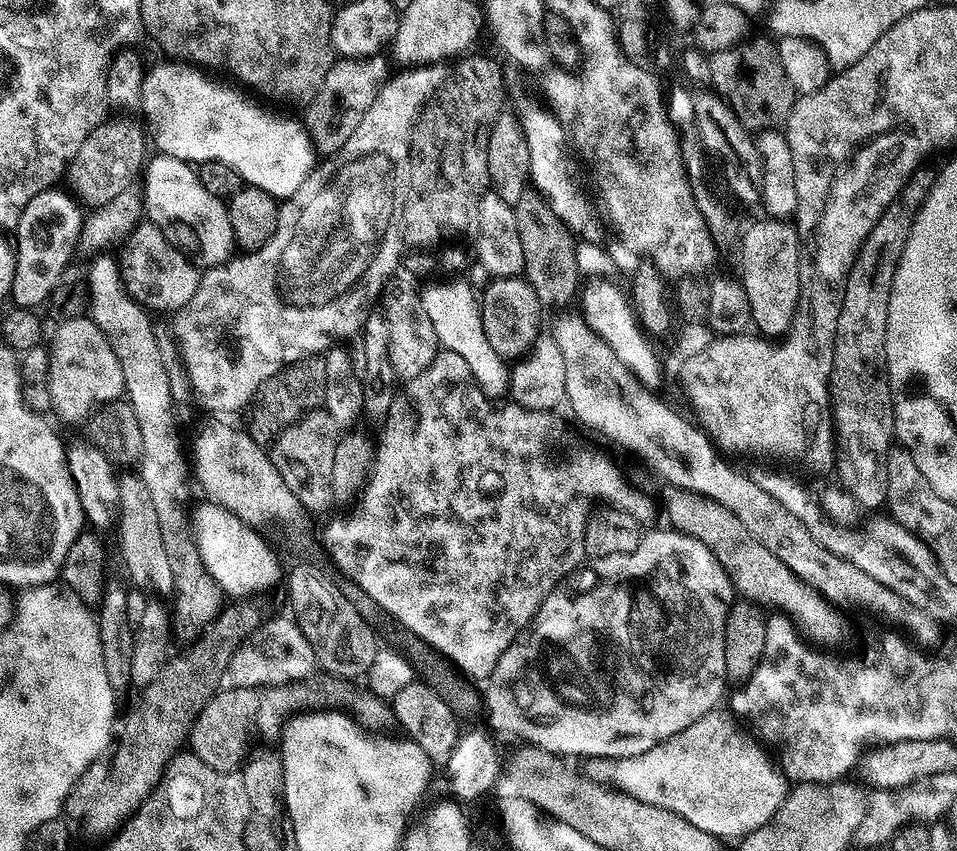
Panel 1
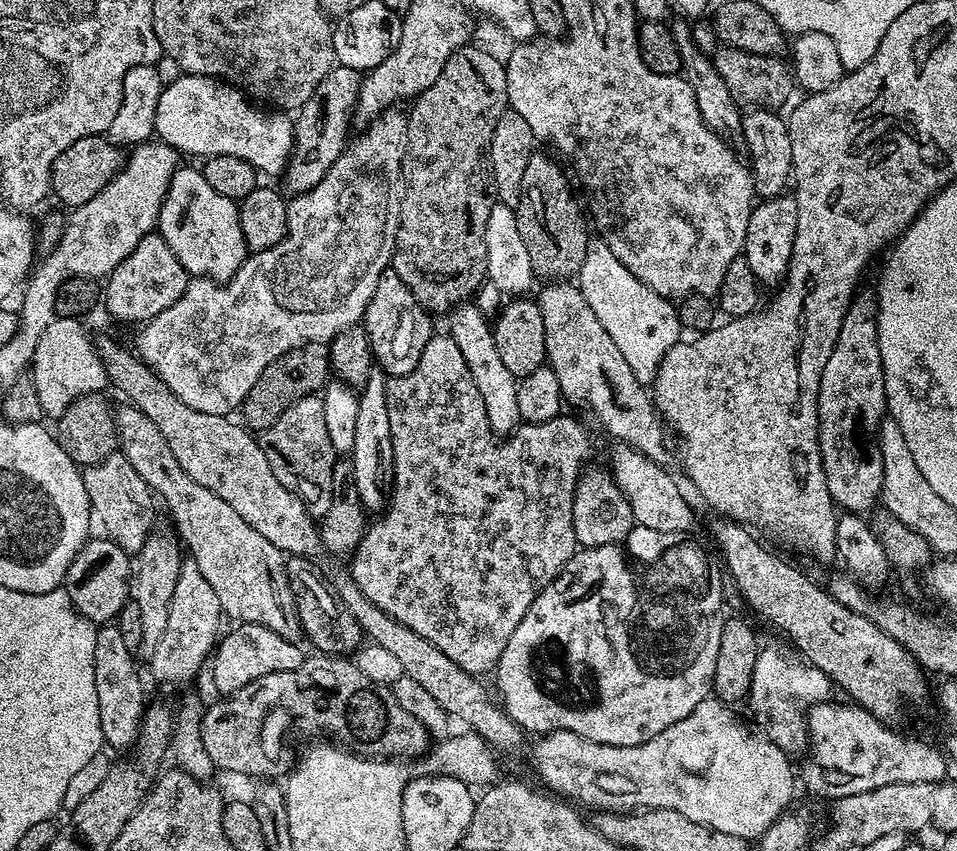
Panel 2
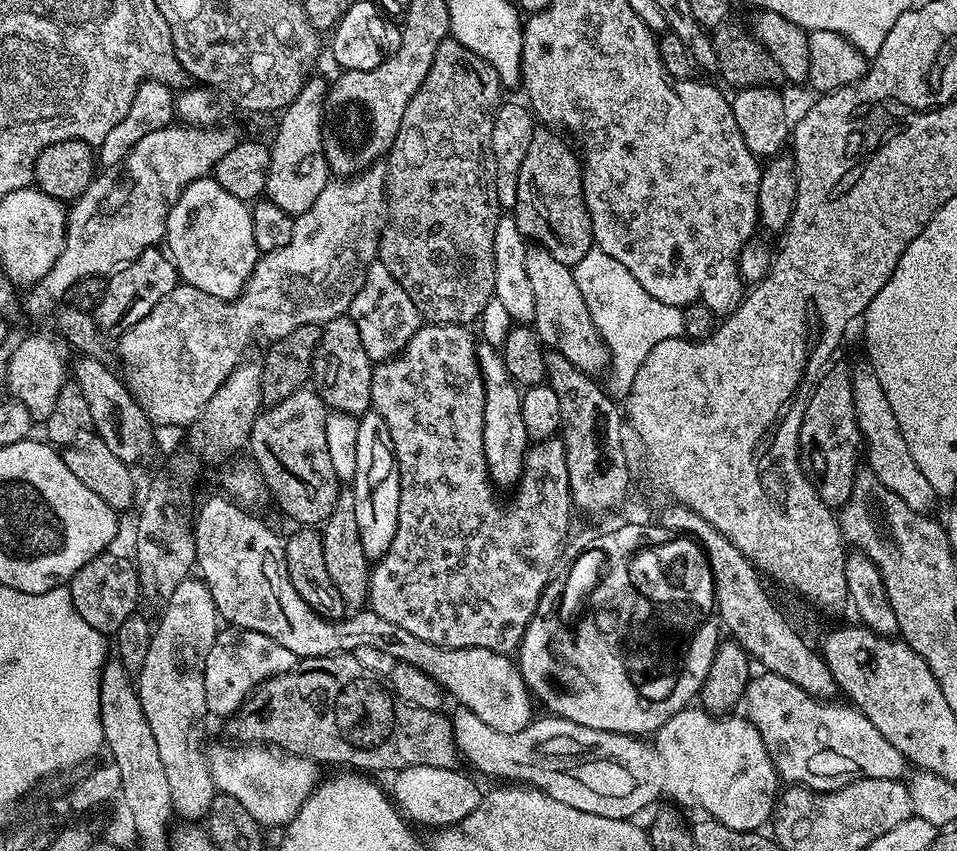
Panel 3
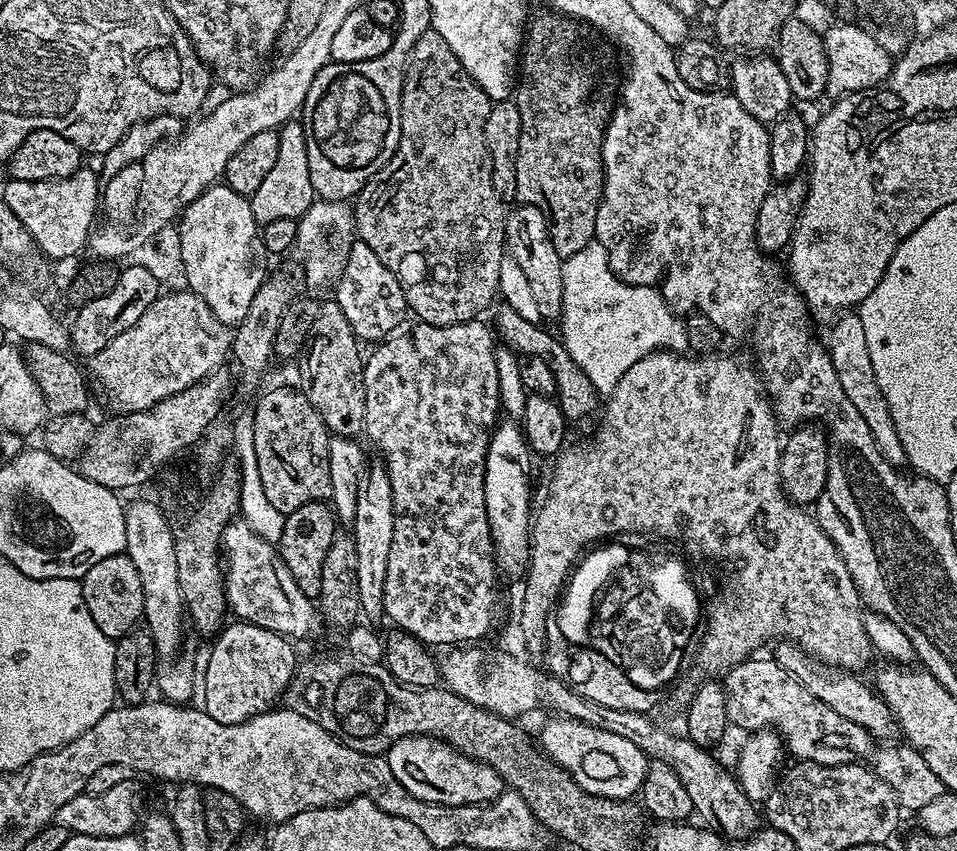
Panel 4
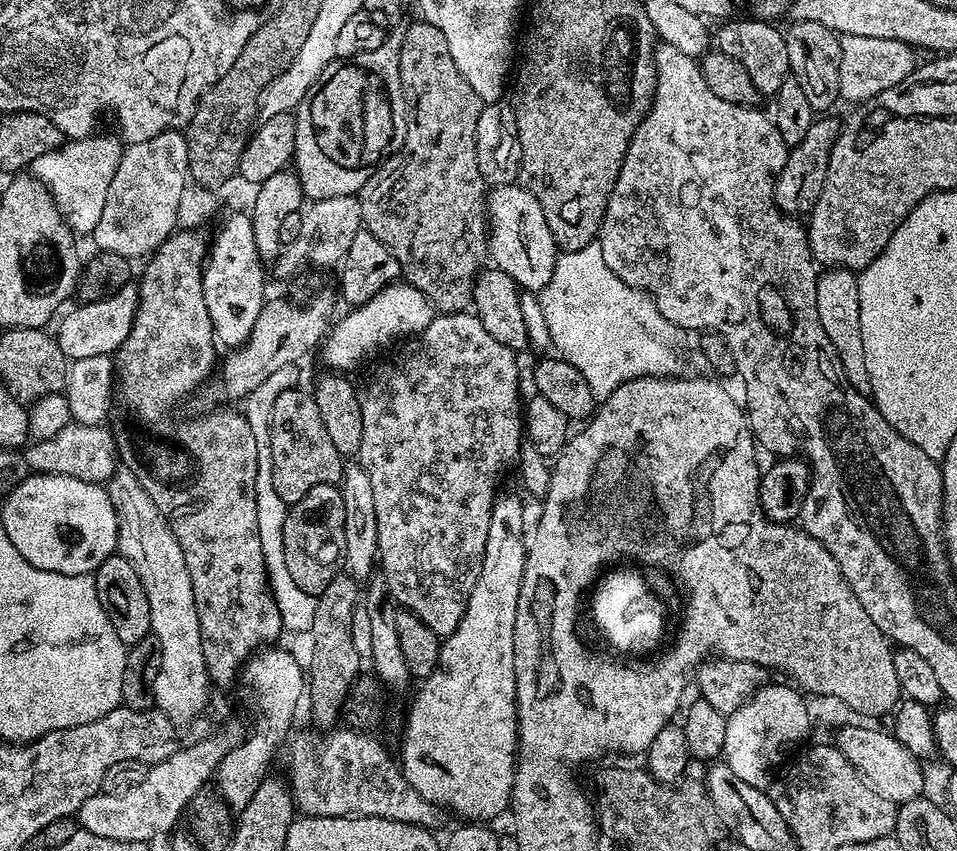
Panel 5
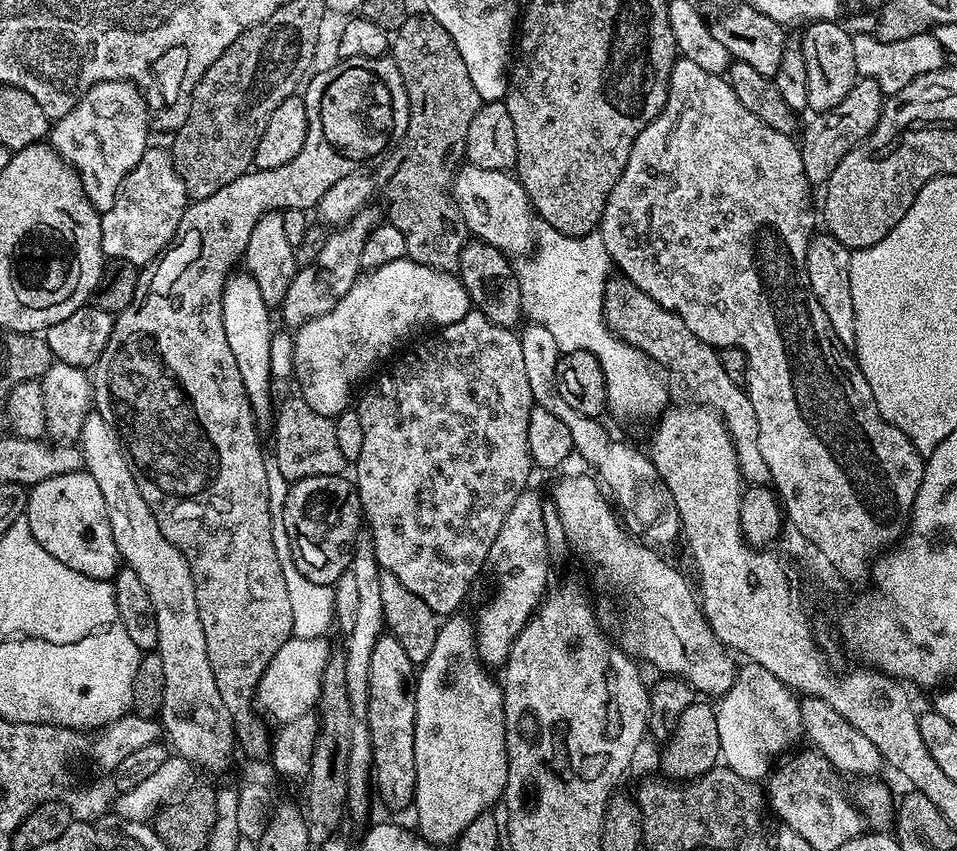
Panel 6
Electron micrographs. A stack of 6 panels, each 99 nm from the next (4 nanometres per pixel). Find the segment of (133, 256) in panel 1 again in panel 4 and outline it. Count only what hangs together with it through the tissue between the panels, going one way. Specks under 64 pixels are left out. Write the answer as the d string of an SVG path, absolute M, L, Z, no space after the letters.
M121 267L118 283L114 285L114 290L110 290L110 294L102 294L102 298L94 298L94 302L86 302L75 309L76 321L70 324L72 348L80 351L85 358L96 356L98 350L110 346L110 342L114 342L122 330L130 330L130 326L134 326L134 322L146 314L161 292L160 282L145 267Z

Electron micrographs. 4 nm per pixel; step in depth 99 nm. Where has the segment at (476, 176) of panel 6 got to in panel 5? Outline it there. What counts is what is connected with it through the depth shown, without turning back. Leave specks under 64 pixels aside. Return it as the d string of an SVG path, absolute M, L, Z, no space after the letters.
M519 183L493 187L486 196L486 219L491 263L506 270L521 289L539 294L546 282L550 282L558 249L550 226L546 226L546 214L542 214L538 198Z

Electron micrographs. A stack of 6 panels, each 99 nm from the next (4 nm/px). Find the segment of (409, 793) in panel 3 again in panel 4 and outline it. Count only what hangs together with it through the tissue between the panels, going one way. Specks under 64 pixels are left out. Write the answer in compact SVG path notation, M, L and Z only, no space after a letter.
M403 736L388 749L386 759L394 778L426 802L438 802L446 806L459 804L486 804L496 800L505 791L504 779L488 764L482 764L470 756L463 756L435 736Z

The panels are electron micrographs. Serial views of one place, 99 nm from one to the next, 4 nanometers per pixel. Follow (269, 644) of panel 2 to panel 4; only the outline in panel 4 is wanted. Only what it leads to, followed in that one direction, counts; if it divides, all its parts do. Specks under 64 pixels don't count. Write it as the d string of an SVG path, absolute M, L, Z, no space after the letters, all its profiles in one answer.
M243 622L230 624L211 641L212 653L204 668L202 711L214 722L241 724L269 711L283 697L296 675L298 659L293 645L277 632Z

